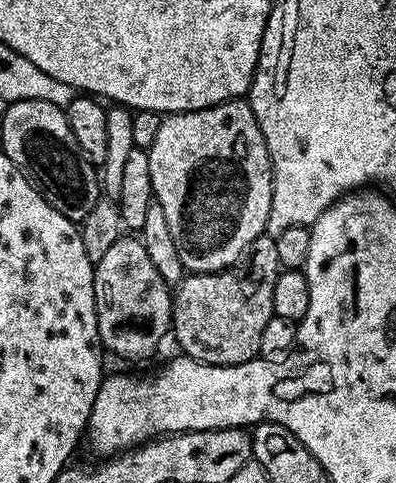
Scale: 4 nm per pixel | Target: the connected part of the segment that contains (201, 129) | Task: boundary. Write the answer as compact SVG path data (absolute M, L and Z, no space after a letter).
M239 97L199 111L167 114L148 150L154 197L160 209L164 209L168 229L172 229L172 241L176 241L176 253L180 253L187 272L222 271L238 262L250 242L266 230L268 209L272 209L272 181L276 177L264 133L260 133L249 102Z

